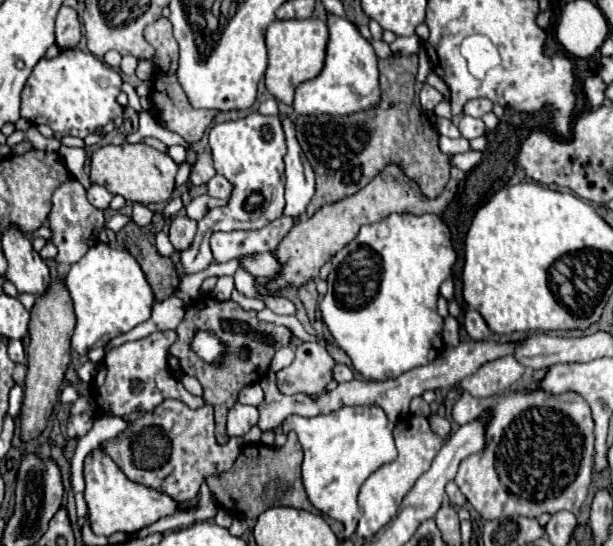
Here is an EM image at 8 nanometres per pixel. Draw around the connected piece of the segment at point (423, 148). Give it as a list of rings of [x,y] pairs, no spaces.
[[[397,54],[395,58],[379,60],[379,72],[381,72],[383,98],[375,110],[357,112],[351,116],[333,116],[333,118],[327,114],[323,114],[323,116],[295,116],[293,118],[297,140],[301,144],[301,150],[307,158],[307,162],[311,164],[311,168],[315,172],[315,180],[317,180],[317,190],[315,190],[311,204],[307,206],[307,216],[313,216],[325,204],[339,202],[345,196],[359,192],[389,164],[397,164],[399,168],[403,168],[405,176],[409,180],[415,180],[427,198],[437,198],[443,192],[443,188],[449,180],[449,156],[439,150],[439,146],[437,146],[439,134],[433,128],[433,124],[429,122],[429,118],[423,116],[423,112],[413,104],[417,56]]]

